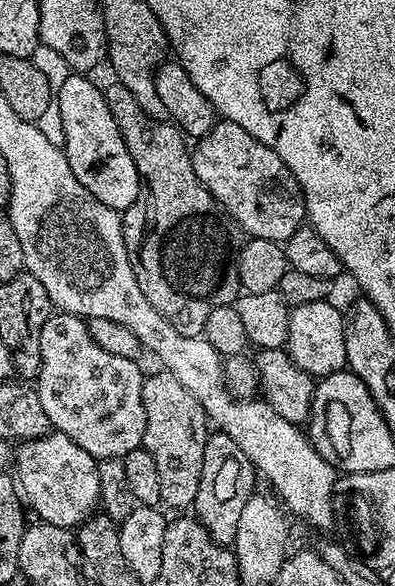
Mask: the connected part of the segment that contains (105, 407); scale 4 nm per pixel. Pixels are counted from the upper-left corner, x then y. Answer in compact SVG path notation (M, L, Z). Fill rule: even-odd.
M55 311L40 330L40 370L36 377L40 406L44 406L44 414L48 414L51 429L72 438L80 450L88 450L97 461L117 460L141 448L146 419L142 401L144 371L140 365L138 360L119 358L103 350L96 338L92 338L90 325L83 317Z

